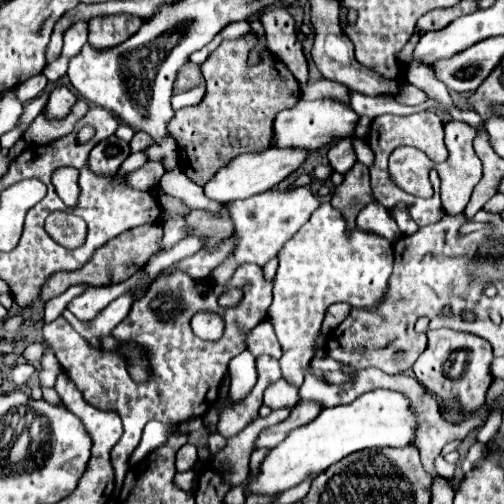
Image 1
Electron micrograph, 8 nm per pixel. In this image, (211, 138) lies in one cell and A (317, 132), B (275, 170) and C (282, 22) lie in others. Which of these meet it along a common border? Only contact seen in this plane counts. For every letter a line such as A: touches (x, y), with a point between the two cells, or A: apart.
A: touches (274, 119)
B: touches (234, 157)
C: touches (285, 64)

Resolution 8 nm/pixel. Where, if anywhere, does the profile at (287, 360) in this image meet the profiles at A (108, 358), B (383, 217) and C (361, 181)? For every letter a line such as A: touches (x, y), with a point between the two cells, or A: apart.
A: touches (272, 299)
B: touches (373, 234)
C: touches (343, 215)

